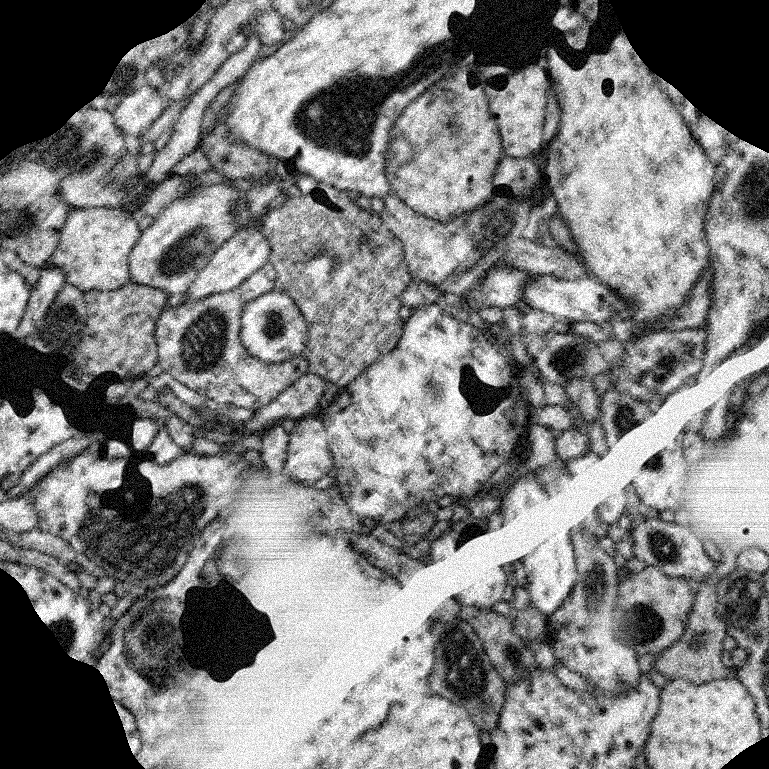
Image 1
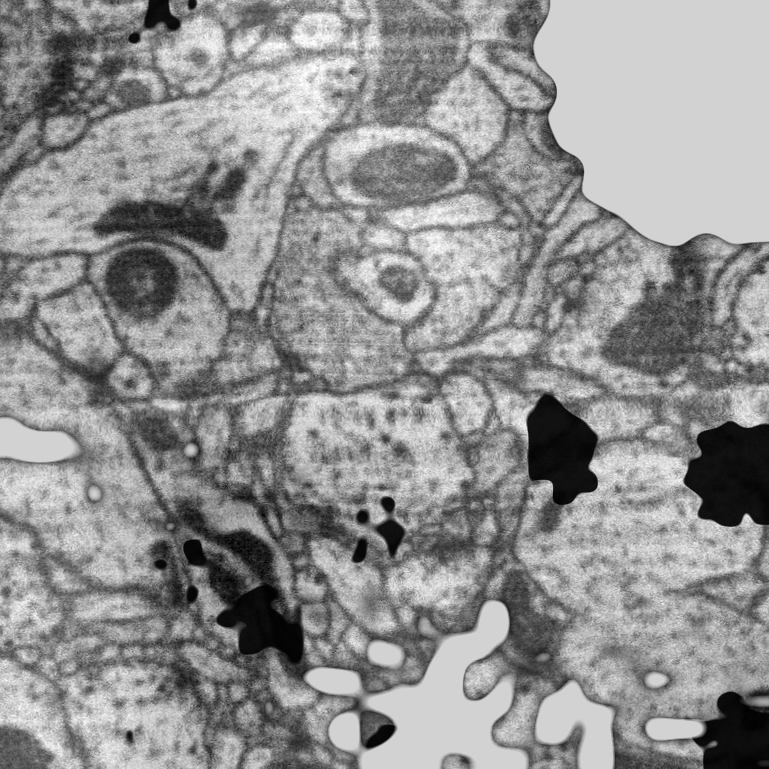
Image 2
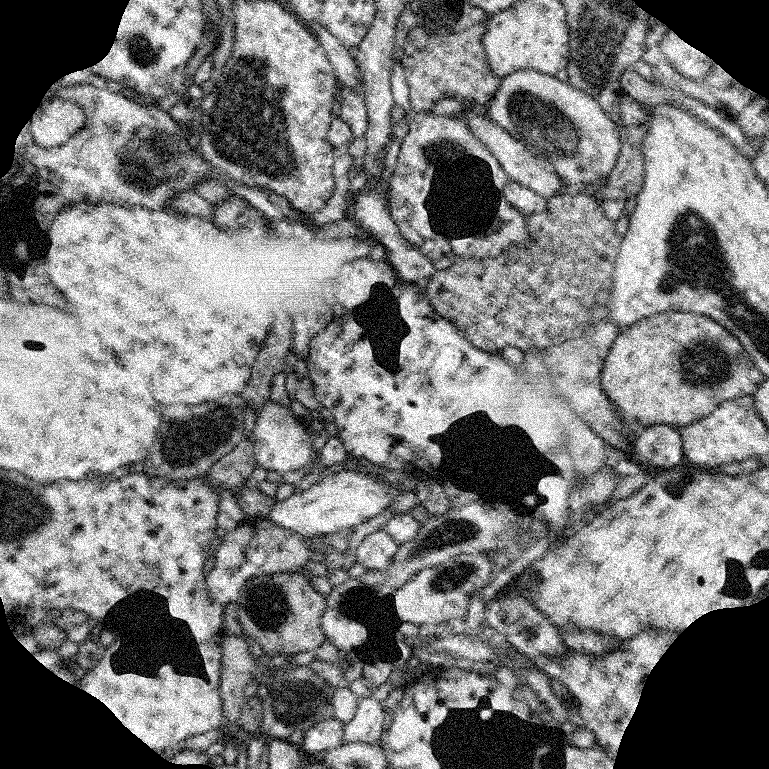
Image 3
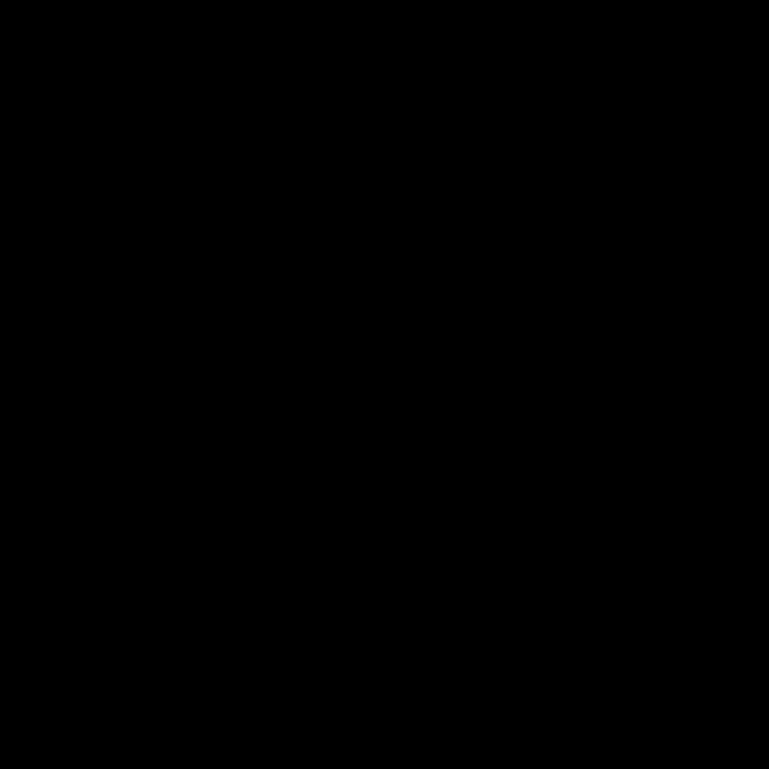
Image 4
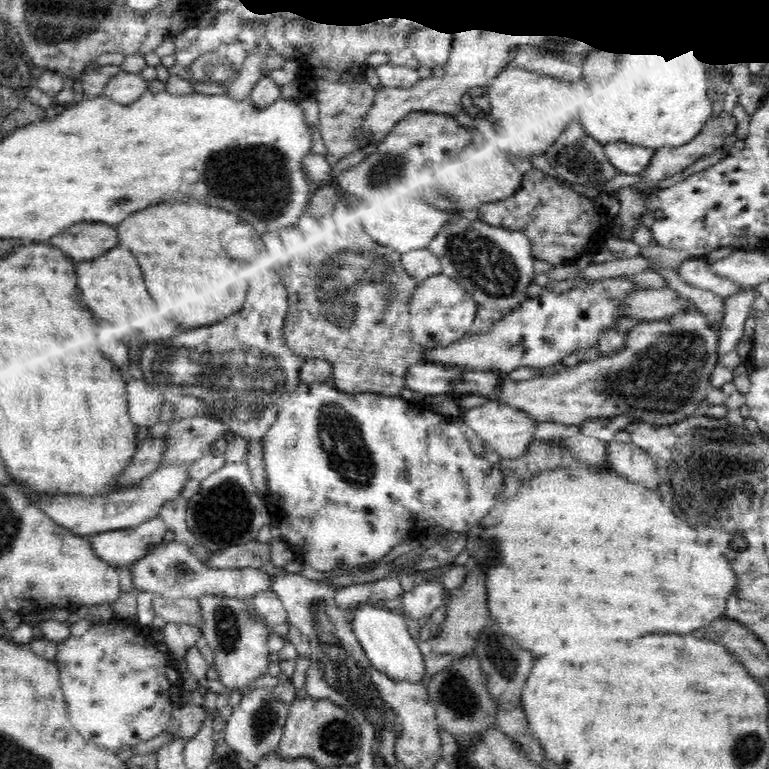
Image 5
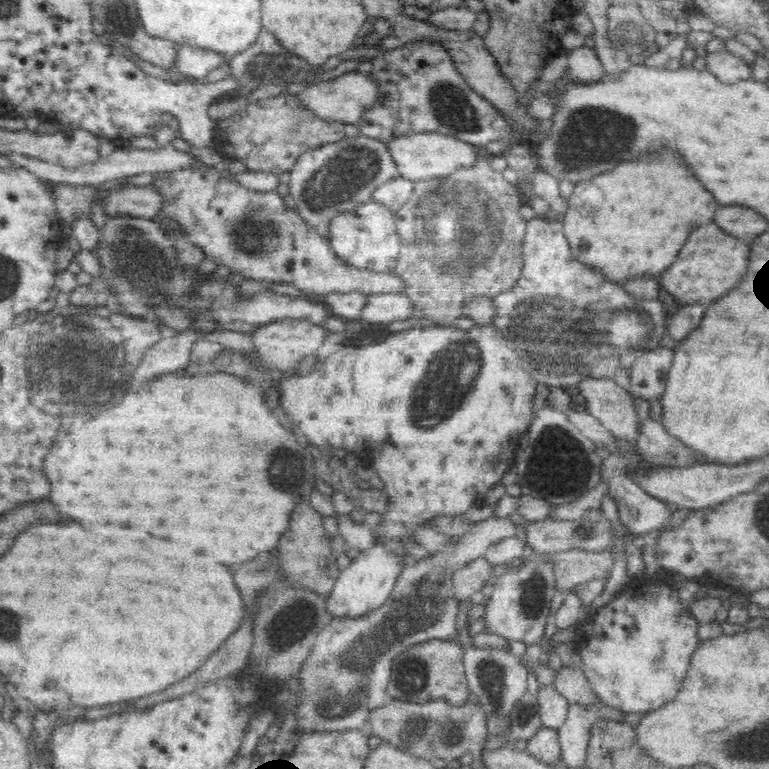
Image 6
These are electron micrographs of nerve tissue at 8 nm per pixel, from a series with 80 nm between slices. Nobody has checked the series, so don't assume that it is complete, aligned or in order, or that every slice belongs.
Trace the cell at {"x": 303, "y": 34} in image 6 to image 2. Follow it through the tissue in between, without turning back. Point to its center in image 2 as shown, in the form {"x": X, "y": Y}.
{"x": 466, "y": 110}

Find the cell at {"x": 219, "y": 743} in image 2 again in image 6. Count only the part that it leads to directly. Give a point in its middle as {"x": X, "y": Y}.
{"x": 574, "y": 735}

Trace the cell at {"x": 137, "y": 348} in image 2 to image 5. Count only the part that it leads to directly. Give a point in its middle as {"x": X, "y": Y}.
{"x": 179, "y": 246}

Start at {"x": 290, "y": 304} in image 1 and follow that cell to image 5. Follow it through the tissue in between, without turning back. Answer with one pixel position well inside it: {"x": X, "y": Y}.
{"x": 439, "y": 311}

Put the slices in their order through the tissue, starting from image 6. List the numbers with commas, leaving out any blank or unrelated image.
6, 5, 1, 3, 2

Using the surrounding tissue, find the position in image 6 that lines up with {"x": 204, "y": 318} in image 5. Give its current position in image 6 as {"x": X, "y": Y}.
{"x": 603, "y": 279}

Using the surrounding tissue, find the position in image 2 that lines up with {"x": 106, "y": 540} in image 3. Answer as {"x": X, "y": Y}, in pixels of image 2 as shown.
{"x": 540, "y": 758}

